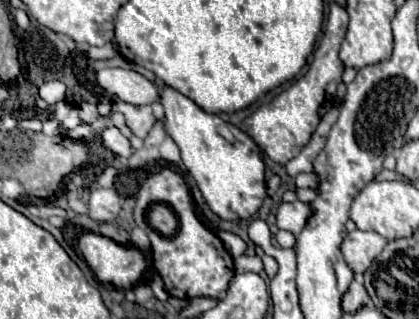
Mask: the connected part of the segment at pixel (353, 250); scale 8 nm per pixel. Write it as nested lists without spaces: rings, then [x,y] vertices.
[[[354,230],[350,232],[344,242],[342,242],[342,256],[350,270],[360,276],[368,270],[368,264],[384,250],[386,238],[382,238],[376,232],[364,232],[364,230]]]

